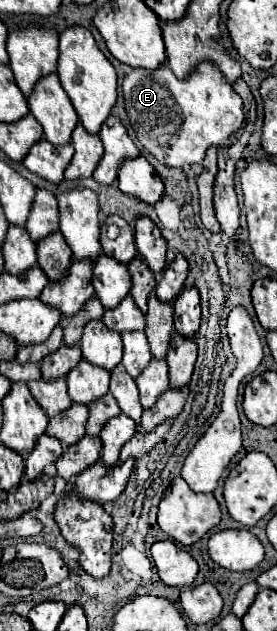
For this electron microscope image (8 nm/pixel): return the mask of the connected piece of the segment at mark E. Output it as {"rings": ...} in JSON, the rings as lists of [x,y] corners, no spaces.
{"rings":[[[200,63],[196,67],[196,73],[192,73],[188,79],[180,81],[170,71],[168,65],[162,65],[160,69],[148,71],[148,69],[132,69],[130,75],[126,75],[122,83],[124,101],[126,101],[126,113],[130,119],[130,125],[140,141],[140,145],[154,155],[162,165],[176,167],[176,169],[188,169],[194,163],[202,163],[206,149],[210,145],[222,145],[232,133],[236,133],[242,127],[244,111],[242,111],[242,99],[236,95],[230,83],[222,79],[222,73],[212,63]]]}

